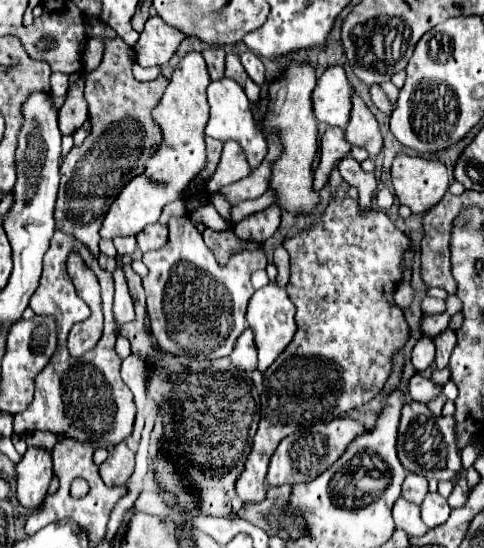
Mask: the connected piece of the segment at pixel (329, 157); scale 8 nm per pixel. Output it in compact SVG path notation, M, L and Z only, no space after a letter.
M330 126L322 140L320 140L320 150L322 150L322 158L320 158L320 166L314 172L314 190L320 192L324 188L324 184L328 182L328 176L332 171L332 166L336 164L338 158L344 158L350 152L350 144L344 138L340 128Z

